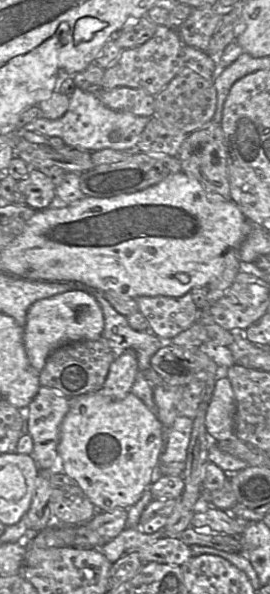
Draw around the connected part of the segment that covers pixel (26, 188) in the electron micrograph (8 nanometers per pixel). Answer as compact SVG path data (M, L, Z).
M31 169L27 178L17 181L17 188L26 196L27 205L37 211L58 203L56 185L39 169Z

